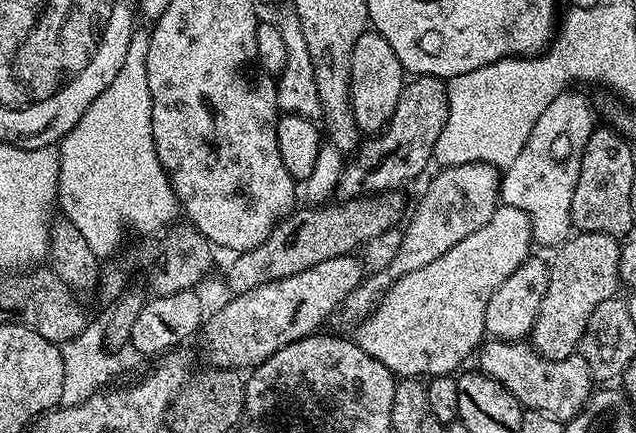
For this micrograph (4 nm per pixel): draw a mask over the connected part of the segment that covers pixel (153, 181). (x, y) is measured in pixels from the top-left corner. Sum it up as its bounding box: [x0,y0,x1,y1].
[57,29,179,261]

